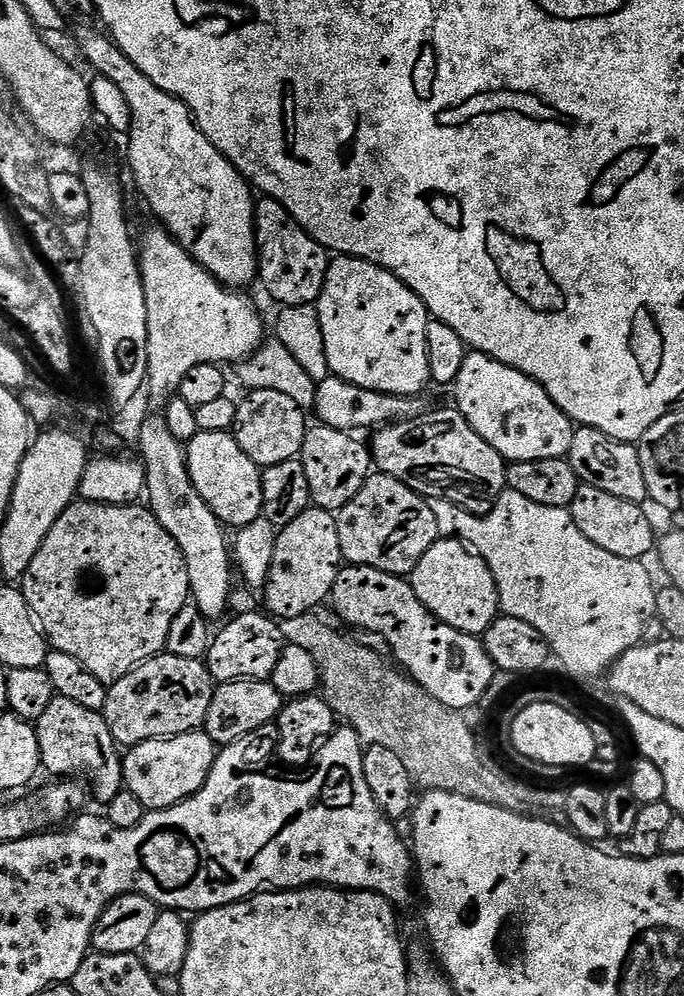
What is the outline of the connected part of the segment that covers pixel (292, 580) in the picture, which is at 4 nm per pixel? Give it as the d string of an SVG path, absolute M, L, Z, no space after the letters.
M310 506L276 533L274 562L270 562L268 582L262 589L267 611L281 621L315 613L316 607L331 597L341 567L335 515L324 508Z

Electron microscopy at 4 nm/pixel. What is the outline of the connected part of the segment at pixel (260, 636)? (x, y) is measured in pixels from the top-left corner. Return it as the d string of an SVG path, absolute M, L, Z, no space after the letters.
M244 612L234 617L217 636L215 633L211 637L206 663L213 681L221 684L235 680L271 681L286 641L280 624L271 615L261 612Z

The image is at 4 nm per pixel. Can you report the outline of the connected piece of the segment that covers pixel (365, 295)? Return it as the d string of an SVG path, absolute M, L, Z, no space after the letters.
M337 255L328 265L326 282L315 308L321 322L322 342L331 375L340 376L354 386L391 396L416 398L424 387L429 387L432 375L426 350L426 326L430 313L393 272L356 256Z

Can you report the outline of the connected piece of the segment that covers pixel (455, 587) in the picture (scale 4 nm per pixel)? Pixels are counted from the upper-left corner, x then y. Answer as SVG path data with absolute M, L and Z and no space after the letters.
M437 538L434 546L422 554L418 566L410 574L410 583L414 594L418 594L418 602L426 606L430 614L434 614L443 624L454 626L454 630L462 630L466 634L480 638L495 620L501 615L498 586L494 582L494 574L490 574L490 566L481 556L476 555L462 540L455 538Z

